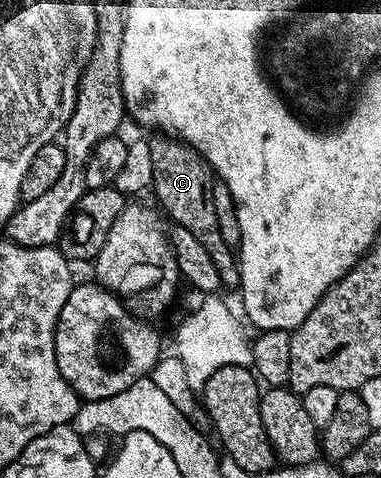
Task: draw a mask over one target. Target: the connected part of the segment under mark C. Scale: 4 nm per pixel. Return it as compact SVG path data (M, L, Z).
M155 134L150 137L149 143L153 154L153 178L151 188L155 192L154 199L158 207L168 217L172 216L175 224L185 226L205 250L213 258L213 264L219 268L219 279L224 285L240 283L239 265L232 245L225 242L221 234L221 226L217 222L217 206L213 191L213 173L211 167L202 155L191 145L170 134Z

